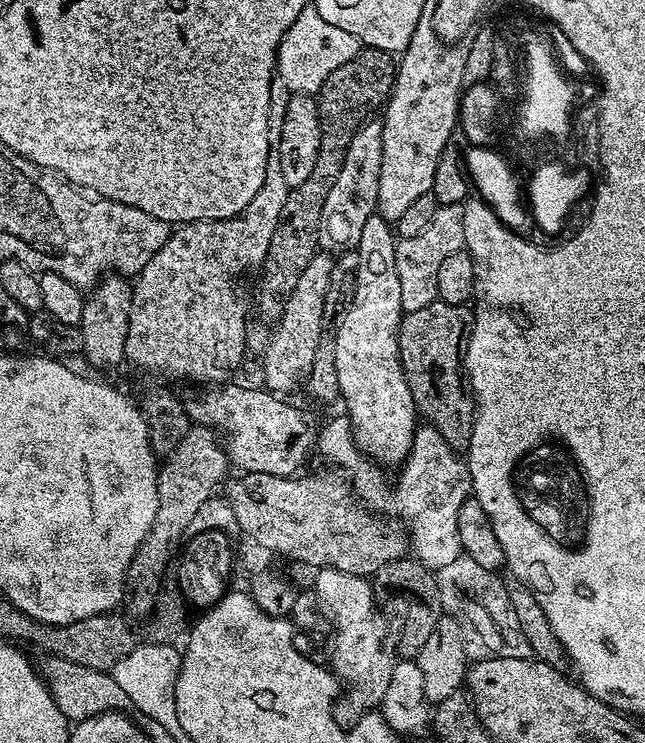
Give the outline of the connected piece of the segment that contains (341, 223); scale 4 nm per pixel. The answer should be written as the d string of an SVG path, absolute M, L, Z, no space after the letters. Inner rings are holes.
M369 118L354 134L344 155L342 170L334 182L330 194L326 194L326 206L322 206L322 222L318 230L319 247L329 254L355 253L362 242L362 230L371 216L377 215L378 178L382 175L382 130L379 119Z

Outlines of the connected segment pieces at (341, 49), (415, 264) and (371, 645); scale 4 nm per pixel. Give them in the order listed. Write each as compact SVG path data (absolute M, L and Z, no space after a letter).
M306 7L298 18L294 18L294 26L286 30L276 51L276 76L286 82L289 92L301 96L312 96L319 93L320 87L346 62L350 62L360 52L362 45L354 38L354 34L346 34L346 30L338 30L338 26L330 26L322 14L314 7Z
M442 204L434 218L414 238L399 238L394 250L394 266L398 270L398 282L402 289L402 306L405 312L422 310L438 299L438 270L449 254L465 251L466 229L462 222L463 204Z
M324 570L317 576L320 577L316 580L314 603L330 625L330 637L332 636L332 664L330 663L330 668L331 671L336 673L336 679L346 689L343 695L337 699L334 715L341 724L351 726L365 712L379 709L382 698L386 694L386 685L390 683L390 674L394 663L394 656L391 656L384 649L384 635L387 634L388 628L384 625L379 610L376 609L375 594L377 595L377 593L370 583L369 577L355 576L335 570Z

